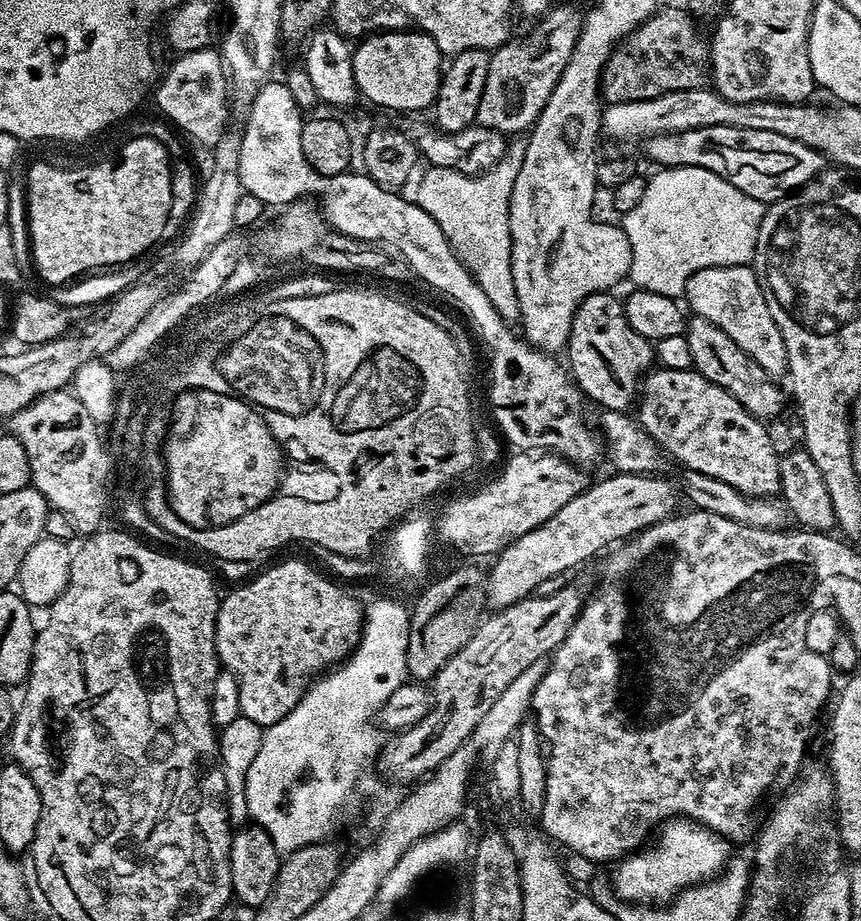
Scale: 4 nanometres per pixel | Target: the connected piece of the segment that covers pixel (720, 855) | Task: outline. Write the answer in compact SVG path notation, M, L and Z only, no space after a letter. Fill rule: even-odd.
M683 818L667 821L655 840L653 848L648 846L637 850L615 865L616 873L611 883L616 883L628 895L625 897L639 898L644 902L671 901L685 888L695 888L697 884L719 876L730 859L729 841L701 824L693 824Z

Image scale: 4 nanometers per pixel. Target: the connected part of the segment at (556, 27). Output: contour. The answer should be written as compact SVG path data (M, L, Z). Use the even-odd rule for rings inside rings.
M564 4L561 8L549 7L539 17L536 29L522 40L512 38L508 43L493 51L488 58L486 86L482 90L484 104L478 102L476 124L484 129L492 124L489 132L509 134L508 132L527 133L536 119L542 114L554 86L558 86L558 78L562 78L562 70L570 62L570 54L580 37L584 25L584 12Z

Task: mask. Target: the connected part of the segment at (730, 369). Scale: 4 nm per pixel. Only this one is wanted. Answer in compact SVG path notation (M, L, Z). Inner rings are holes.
M693 315L687 321L686 335L690 342L690 358L695 371L701 372L706 378L710 378L710 382L722 386L722 390L738 398L738 402L742 402L744 409L752 416L771 422L781 415L784 396L786 400L785 389L783 392L776 385L779 383L768 376L766 370L762 370L762 366L758 366L758 362L754 362L754 358L750 358L750 354L746 354L746 350L742 350L738 342L734 342L734 338L726 334L726 330L714 326L714 322L706 322L706 318Z

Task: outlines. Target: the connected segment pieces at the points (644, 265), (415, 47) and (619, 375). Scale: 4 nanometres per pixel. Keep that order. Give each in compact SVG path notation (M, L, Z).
M686 166L685 168L660 168L652 177L647 177L644 193L642 194L642 202L638 202L638 206L634 206L629 212L623 213L622 227L624 233L628 236L628 241L632 247L632 270L630 280L636 288L645 288L654 294L666 294L673 298L684 296L684 287L690 277L698 270L709 268L710 266L738 266L739 264L751 265L756 254L756 243L758 242L758 230L760 223L766 211L765 205L760 201L750 198L750 194L742 194L742 190L738 190L734 186L730 186L730 182L726 182L718 174L714 174L705 168L695 168L694 166Z
M415 30L378 32L365 35L357 44L360 45L355 45L352 65L363 99L392 112L420 112L435 105L442 75L442 54L426 33Z
M608 290L593 292L578 305L570 326L566 364L576 387L591 403L627 413L637 403L642 381L653 367L654 344L626 322L621 297L612 295L616 294Z

